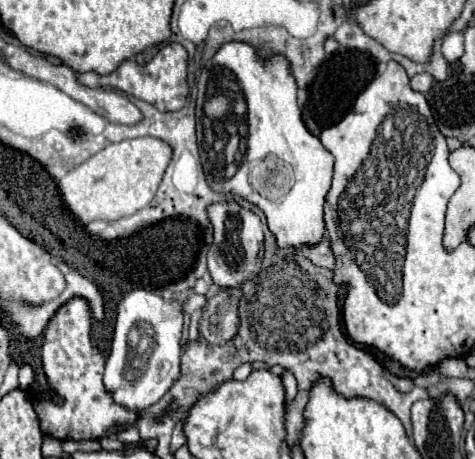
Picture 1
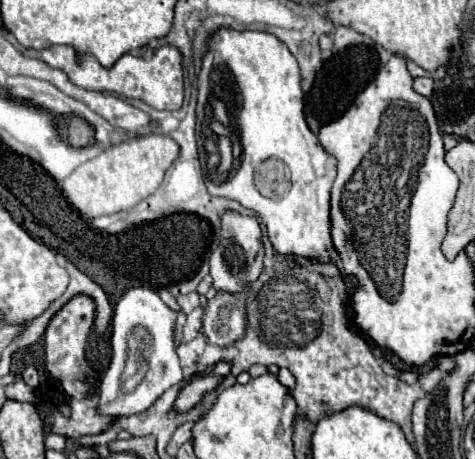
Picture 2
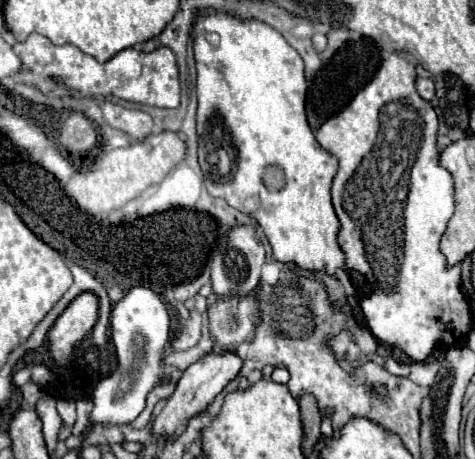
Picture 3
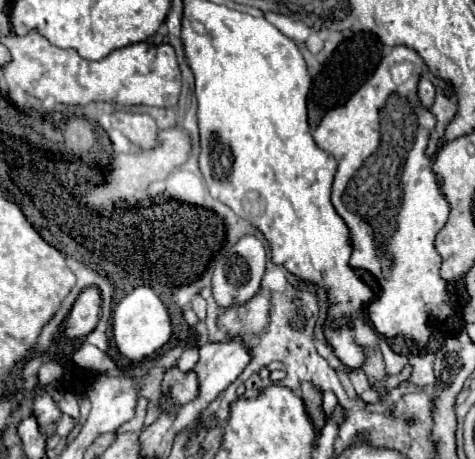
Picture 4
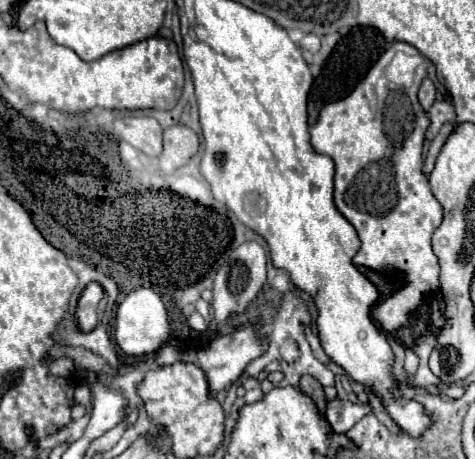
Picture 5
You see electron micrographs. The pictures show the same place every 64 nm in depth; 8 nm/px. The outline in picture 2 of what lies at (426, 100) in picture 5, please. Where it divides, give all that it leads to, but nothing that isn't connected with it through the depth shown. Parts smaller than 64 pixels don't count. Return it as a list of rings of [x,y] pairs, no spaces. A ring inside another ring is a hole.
[[[428,76],[426,78],[414,78],[414,90],[422,96],[432,96],[432,92],[434,92],[432,78],[428,78]]]

